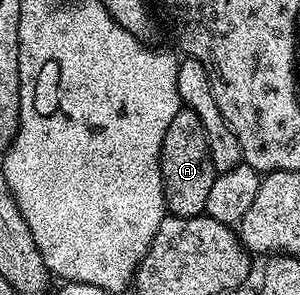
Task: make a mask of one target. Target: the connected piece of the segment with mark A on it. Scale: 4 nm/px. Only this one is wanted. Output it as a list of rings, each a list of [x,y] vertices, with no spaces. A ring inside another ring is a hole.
[[[181,108],[167,126],[161,148],[161,178],[165,192],[165,208],[175,217],[200,217],[207,207],[207,194],[215,183],[218,171],[211,163],[207,131],[195,111]]]

